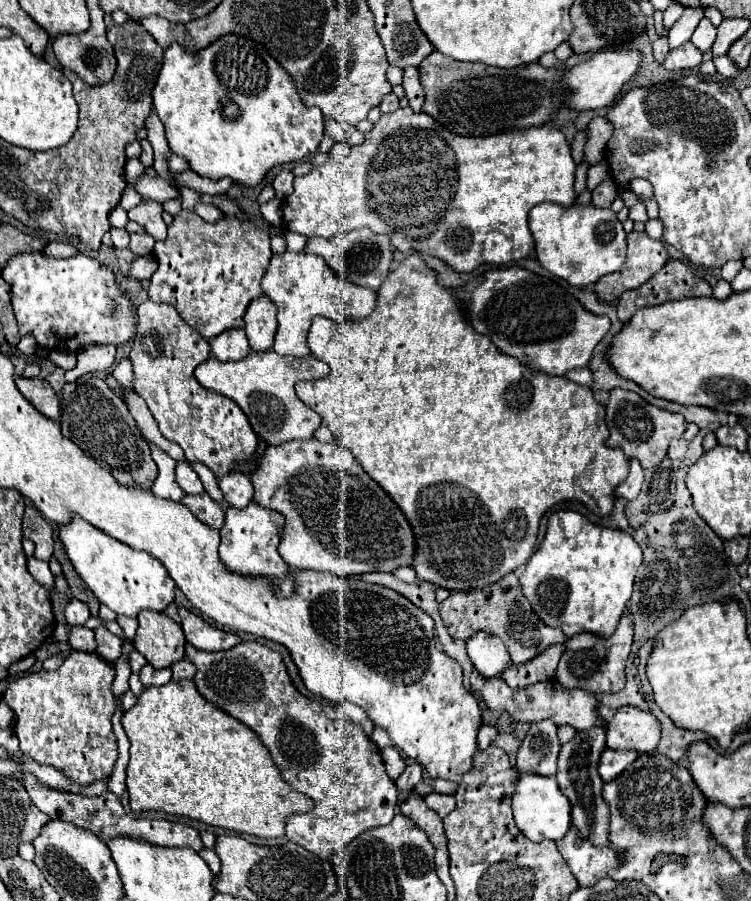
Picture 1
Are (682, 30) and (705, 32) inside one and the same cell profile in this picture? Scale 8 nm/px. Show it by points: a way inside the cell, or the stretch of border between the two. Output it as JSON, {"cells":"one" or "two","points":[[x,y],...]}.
{"cells":"two","points":[[690,41],[692,34],[696,29],[696,26],[698,26],[699,19],[702,19],[704,17]]}

